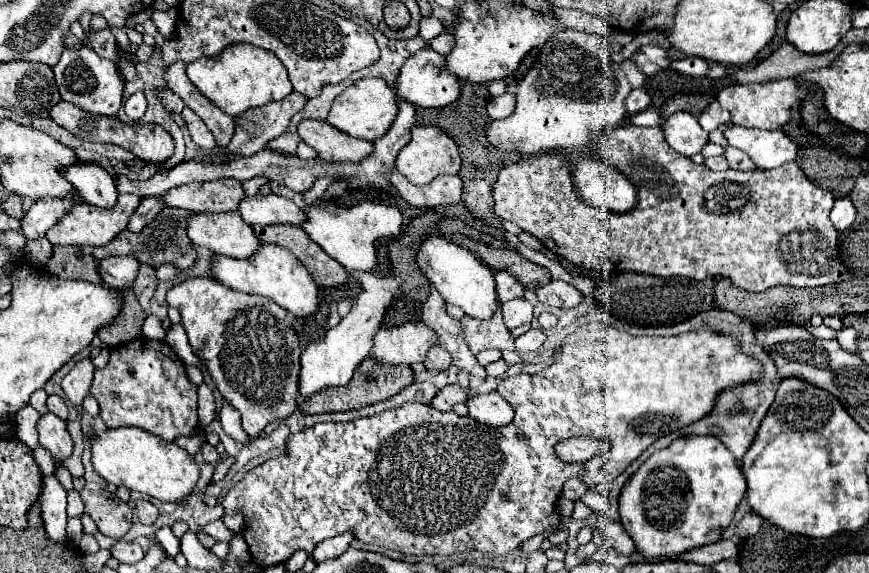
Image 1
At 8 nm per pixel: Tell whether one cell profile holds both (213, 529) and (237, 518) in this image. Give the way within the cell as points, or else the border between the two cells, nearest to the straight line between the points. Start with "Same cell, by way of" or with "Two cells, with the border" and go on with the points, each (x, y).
Two cells, with the border (222, 519), (223, 523), (231, 531), (239, 533)

